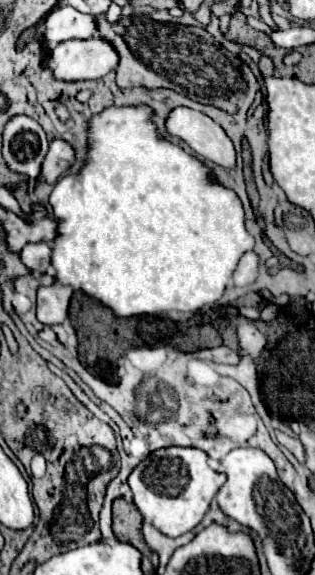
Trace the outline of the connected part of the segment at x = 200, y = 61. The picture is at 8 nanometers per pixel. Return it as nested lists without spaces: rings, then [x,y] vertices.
[[[123,17],[115,25],[109,25],[103,19],[97,19],[99,35],[107,39],[119,53],[121,61],[117,67],[117,85],[119,87],[165,87],[173,89],[197,103],[203,105],[213,105],[225,113],[237,113],[237,101],[243,97],[247,91],[247,83],[243,79],[239,61],[233,59],[219,43],[215,45],[215,37],[205,31],[203,27],[187,27],[187,25],[177,25],[177,23],[159,23],[149,17]]]

